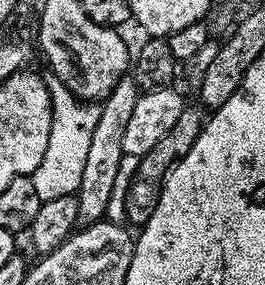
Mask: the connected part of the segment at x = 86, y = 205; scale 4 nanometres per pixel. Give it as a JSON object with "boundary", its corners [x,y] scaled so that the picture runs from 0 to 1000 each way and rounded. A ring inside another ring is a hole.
{"boundary":[[[464,274],[442,288],[426,316],[374,368],[370,435],[332,463],[332,523],[325,526],[325,582],[309,582],[302,663],[279,681],[294,709],[298,782],[328,793],[366,782],[411,754],[430,681],[430,639],[475,575],[460,526],[460,484],[506,386],[506,358],[521,358],[532,312],[509,277]]]}

